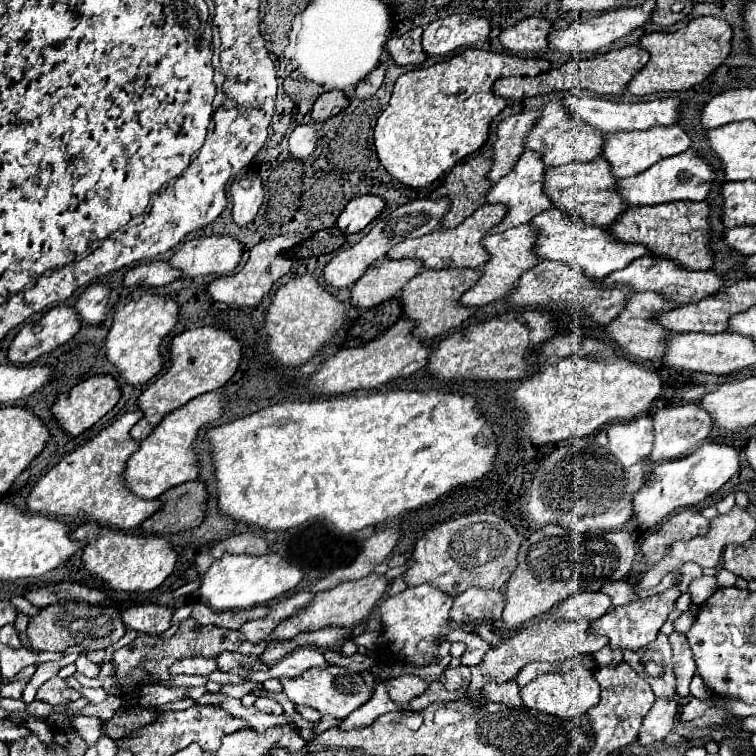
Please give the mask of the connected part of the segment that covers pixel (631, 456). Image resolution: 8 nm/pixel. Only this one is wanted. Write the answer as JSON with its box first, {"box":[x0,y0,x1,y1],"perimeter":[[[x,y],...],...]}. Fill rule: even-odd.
{"box":[608,417,652,467],"perimeter":[[[636,417],[634,421],[608,425],[608,449],[624,467],[642,461],[652,451],[652,419]]]}

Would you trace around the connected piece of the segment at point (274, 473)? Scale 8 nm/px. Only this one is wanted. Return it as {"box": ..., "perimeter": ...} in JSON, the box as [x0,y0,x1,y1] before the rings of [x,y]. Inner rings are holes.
{"box":[206,391,496,533],"perimeter":[[[388,391],[388,393],[366,393],[366,395],[346,395],[346,397],[330,397],[330,399],[310,399],[310,401],[288,401],[270,405],[260,409],[252,415],[234,419],[230,423],[210,427],[206,431],[206,441],[212,447],[212,465],[216,477],[216,501],[218,511],[234,521],[256,523],[266,529],[286,531],[306,523],[308,519],[322,517],[338,527],[340,533],[354,533],[368,525],[382,523],[388,517],[394,517],[402,511],[410,511],[422,505],[432,503],[440,495],[448,493],[452,487],[468,481],[476,481],[484,477],[494,463],[496,455],[496,437],[492,427],[480,417],[476,399],[470,395],[452,395],[452,393],[438,393],[438,391]]]}

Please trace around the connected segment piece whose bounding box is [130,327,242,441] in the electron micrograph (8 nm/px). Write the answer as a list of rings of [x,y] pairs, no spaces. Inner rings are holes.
[[[198,327],[198,329],[188,329],[188,331],[180,333],[180,335],[176,335],[168,345],[166,373],[160,375],[138,397],[138,409],[144,415],[132,427],[132,431],[130,431],[132,439],[134,441],[146,439],[166,413],[178,409],[180,405],[188,403],[190,399],[194,399],[194,397],[198,397],[202,393],[208,393],[208,391],[214,391],[214,389],[222,387],[236,373],[240,355],[242,355],[240,343],[230,333],[226,333],[224,329]]]

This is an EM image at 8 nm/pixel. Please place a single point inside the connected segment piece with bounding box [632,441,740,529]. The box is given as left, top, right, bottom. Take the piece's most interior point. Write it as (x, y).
(675, 484)

